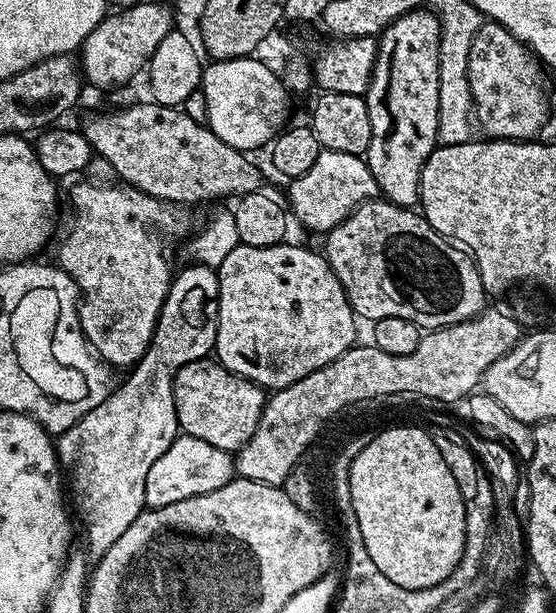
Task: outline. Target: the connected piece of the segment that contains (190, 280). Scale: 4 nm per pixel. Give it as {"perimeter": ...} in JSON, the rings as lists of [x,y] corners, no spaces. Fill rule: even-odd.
{"perimeter":[[[193,262],[192,267],[184,267],[175,272],[168,290],[166,301],[160,310],[156,328],[152,334],[146,353],[127,372],[120,388],[109,390],[108,396],[90,413],[86,413],[73,427],[59,432],[55,440],[57,459],[66,468],[70,477],[70,501],[79,524],[86,526],[85,559],[89,566],[96,566],[101,558],[126,533],[130,525],[145,510],[146,476],[150,466],[170,449],[178,437],[180,422],[174,405],[174,377],[178,369],[187,363],[207,359],[216,350],[218,337],[218,305],[220,304],[220,276],[217,268],[205,267],[203,263]]]}

